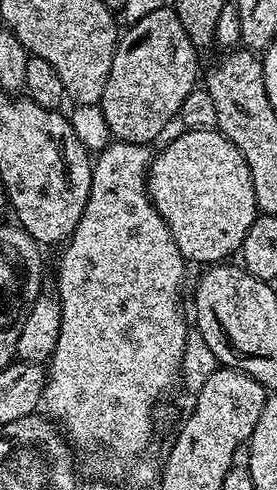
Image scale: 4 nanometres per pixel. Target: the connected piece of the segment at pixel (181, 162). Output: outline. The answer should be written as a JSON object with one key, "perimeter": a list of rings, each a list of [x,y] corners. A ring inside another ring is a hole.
{"perimeter":[[[184,130],[181,136],[176,136],[161,152],[157,151],[151,165],[148,169],[148,196],[152,199],[152,204],[158,210],[158,214],[166,222],[166,226],[170,230],[170,234],[174,238],[174,242],[178,246],[178,250],[184,256],[185,261],[192,260],[199,266],[211,266],[229,259],[228,255],[239,253],[242,242],[246,238],[246,230],[250,230],[252,223],[256,221],[258,209],[256,199],[254,198],[254,182],[250,178],[250,170],[246,166],[246,162],[242,158],[242,154],[234,147],[231,142],[225,138],[218,130]]]}

